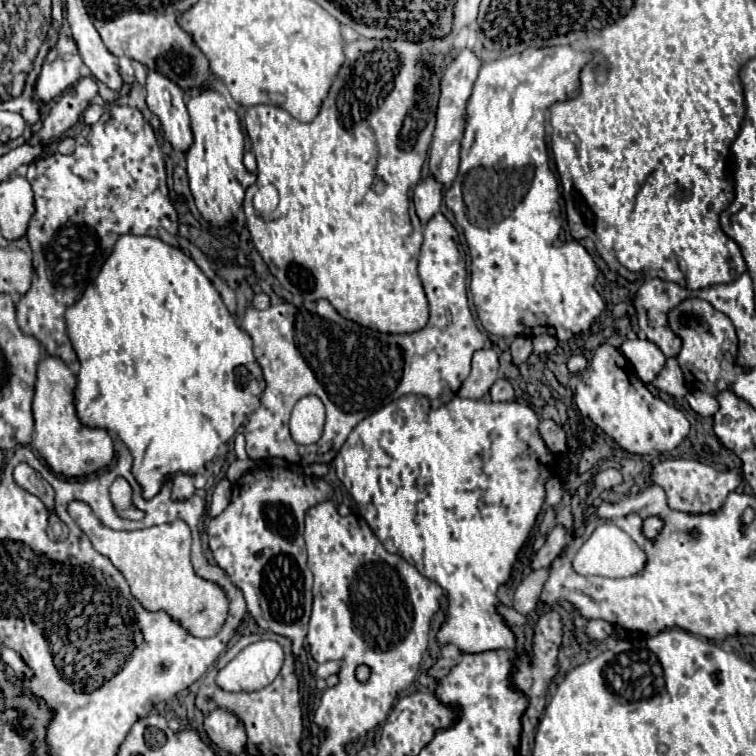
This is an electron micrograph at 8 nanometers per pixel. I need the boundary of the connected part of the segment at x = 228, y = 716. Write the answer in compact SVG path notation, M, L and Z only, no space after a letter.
M211 710L209 714L205 714L203 726L211 742L221 750L227 750L231 754L245 750L247 734L243 730L243 722L239 722L239 718L235 718L235 714L231 714L229 710Z

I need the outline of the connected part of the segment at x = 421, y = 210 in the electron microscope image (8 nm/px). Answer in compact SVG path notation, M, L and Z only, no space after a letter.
M427 176L425 180L421 180L417 184L413 204L415 204L417 216L419 216L419 220L423 224L429 222L439 212L441 202L443 202L443 188L441 188L441 184L437 180Z

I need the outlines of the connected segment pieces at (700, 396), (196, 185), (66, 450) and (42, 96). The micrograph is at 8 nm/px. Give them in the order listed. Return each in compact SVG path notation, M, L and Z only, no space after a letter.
M695 390L695 392L689 392L685 398L687 398L689 406L691 406L697 414L701 414L701 416L713 416L713 414L717 414L717 410L719 410L719 402L717 402L717 398L711 396L711 394L705 394L705 392Z
M215 88L187 90L185 104L191 116L193 132L193 144L185 150L191 194L205 220L215 226L225 226L235 218L235 212L243 204L245 190L257 180L255 174L247 172L243 166L245 136L241 132L239 116L229 108L223 94Z
M45 354L37 368L37 382L32 402L34 418L33 448L39 452L53 472L63 476L91 474L113 460L113 440L107 430L87 428L79 422L73 406L75 376L59 356Z
M71 38L59 40L47 54L41 74L35 82L33 100L39 104L49 104L61 96L69 86L73 86L81 76L83 60Z

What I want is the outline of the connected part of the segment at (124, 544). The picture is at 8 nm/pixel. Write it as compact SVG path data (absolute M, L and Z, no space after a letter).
M81 500L69 504L69 516L79 524L79 528L89 536L97 552L107 556L113 566L125 576L131 588L131 596L145 610L165 610L175 622L179 622L191 636L209 638L215 636L227 616L229 600L225 592L199 576L195 576L189 550L191 550L191 530L183 520L143 528L143 530L111 530L107 528Z

